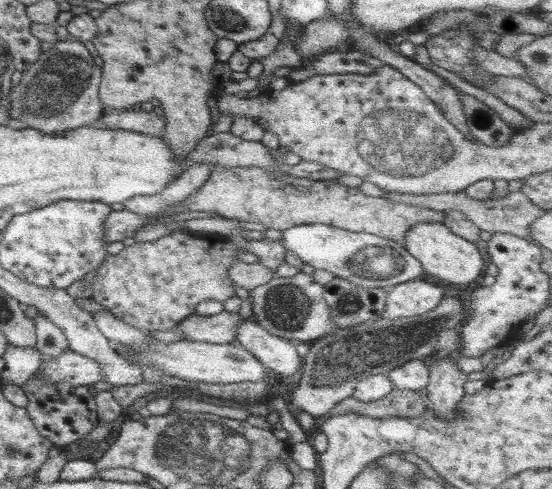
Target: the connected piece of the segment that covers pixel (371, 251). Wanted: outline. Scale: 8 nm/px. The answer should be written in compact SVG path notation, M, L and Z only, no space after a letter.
M319 222L291 226L281 231L281 245L286 252L291 251L303 263L316 270L327 270L335 276L351 281L362 288L383 288L417 279L425 272L407 249L396 241L373 235L372 233L350 232L333 225Z

